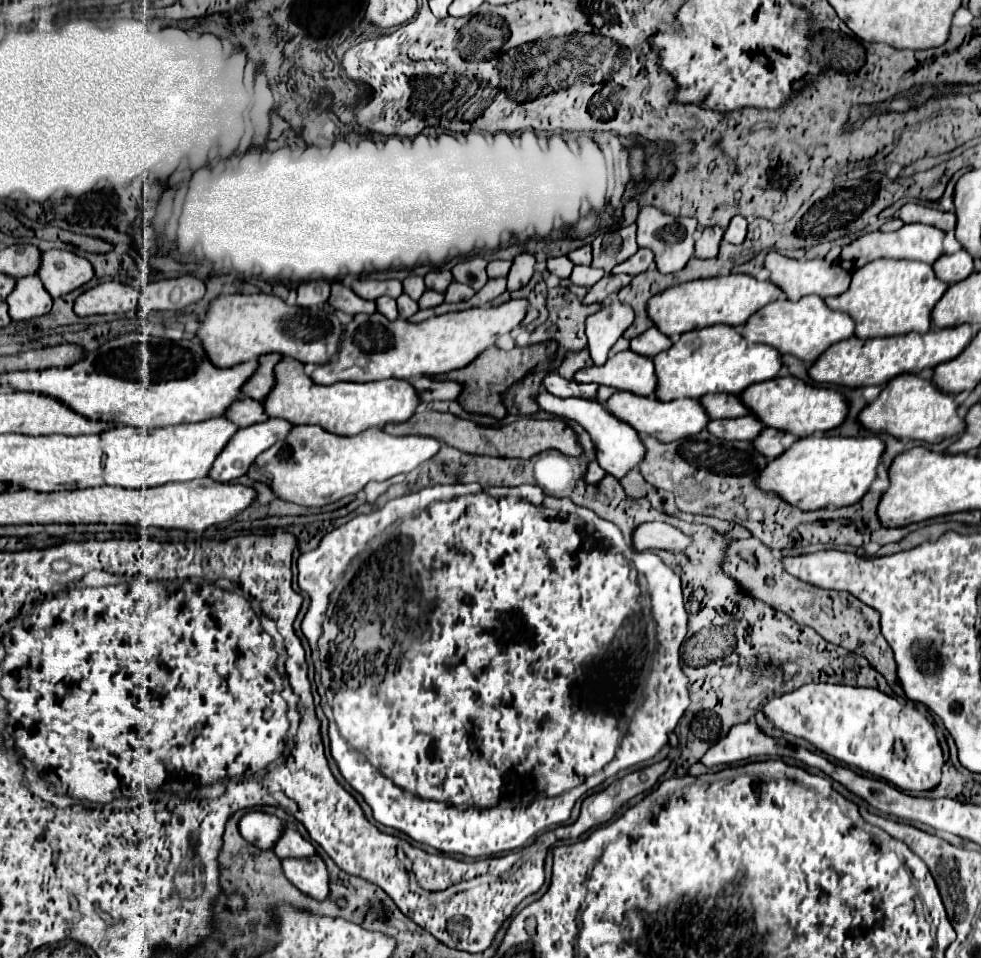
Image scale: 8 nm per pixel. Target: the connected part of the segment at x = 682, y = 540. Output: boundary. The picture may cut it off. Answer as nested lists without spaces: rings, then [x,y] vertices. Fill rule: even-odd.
[[[665,522],[641,524],[633,534],[633,544],[637,550],[673,550],[683,552],[693,544],[693,538],[683,534]]]

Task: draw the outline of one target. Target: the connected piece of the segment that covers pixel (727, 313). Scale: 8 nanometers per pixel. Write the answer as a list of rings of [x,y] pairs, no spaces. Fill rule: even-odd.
[[[729,274],[721,278],[685,282],[661,294],[655,294],[649,300],[647,312],[655,322],[655,326],[663,330],[663,334],[675,338],[681,336],[683,332],[691,332],[695,328],[707,328],[715,324],[743,326],[749,320],[749,316],[753,316],[759,308],[779,300],[781,296],[783,296],[781,288],[769,280],[757,280],[749,274]]]

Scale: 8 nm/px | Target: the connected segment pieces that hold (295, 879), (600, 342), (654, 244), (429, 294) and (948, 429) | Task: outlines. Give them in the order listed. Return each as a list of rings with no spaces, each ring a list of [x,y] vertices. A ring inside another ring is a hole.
[[[319,854],[311,858],[287,858],[281,860],[283,872],[291,884],[295,884],[303,894],[325,900],[329,894],[329,874],[323,858]]]
[[[613,300],[587,318],[587,348],[597,366],[603,366],[607,362],[609,350],[633,324],[633,318],[633,310],[619,300]]]
[[[645,206],[645,208],[641,208],[639,218],[637,218],[637,244],[641,248],[653,250],[659,272],[673,274],[673,272],[679,272],[681,268],[685,268],[685,264],[693,256],[695,230],[697,230],[695,218],[677,218],[667,212],[659,212],[659,208],[655,208],[655,206]]]
[[[425,290],[425,294],[419,298],[419,308],[435,308],[445,302],[445,296],[435,290]]]
[[[901,374],[885,384],[883,392],[877,400],[873,400],[861,414],[861,424],[871,432],[887,432],[899,440],[923,440],[937,444],[945,438],[963,434],[963,416],[959,416],[959,404],[955,402],[955,394],[941,392],[931,380],[919,378],[915,374]]]

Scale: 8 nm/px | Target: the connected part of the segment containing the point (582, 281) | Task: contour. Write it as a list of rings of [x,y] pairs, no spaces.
[[[575,266],[573,274],[569,276],[573,284],[577,286],[587,286],[591,288],[593,284],[597,284],[601,278],[605,276],[605,272],[601,268],[591,268],[591,266]]]

